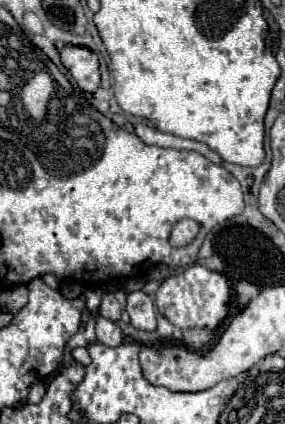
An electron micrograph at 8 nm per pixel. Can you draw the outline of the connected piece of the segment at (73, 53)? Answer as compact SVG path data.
M67 45L61 51L61 61L77 81L79 89L83 89L85 93L97 91L101 83L101 75L99 75L99 61L93 51L89 51L87 47Z

